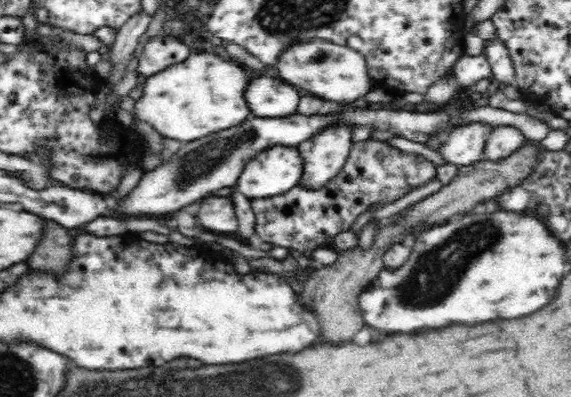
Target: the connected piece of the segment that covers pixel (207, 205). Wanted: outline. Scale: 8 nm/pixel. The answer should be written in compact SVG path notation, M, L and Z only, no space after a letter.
M209 196L199 201L197 213L198 224L203 230L215 232L216 234L231 234L237 230L237 218L232 200Z

